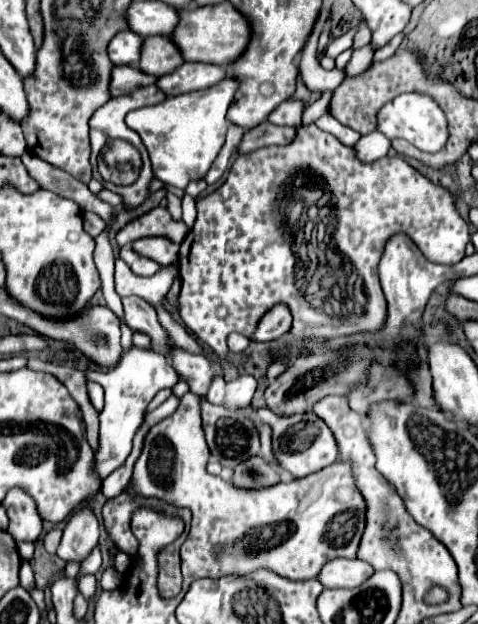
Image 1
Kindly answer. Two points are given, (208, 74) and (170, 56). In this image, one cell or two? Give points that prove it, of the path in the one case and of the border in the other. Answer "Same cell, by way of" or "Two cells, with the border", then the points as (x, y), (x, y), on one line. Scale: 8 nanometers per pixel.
Two cells, with the border (159, 76), (168, 75), (169, 73), (176, 71), (179, 67), (183, 66), (184, 62), (186, 62)

